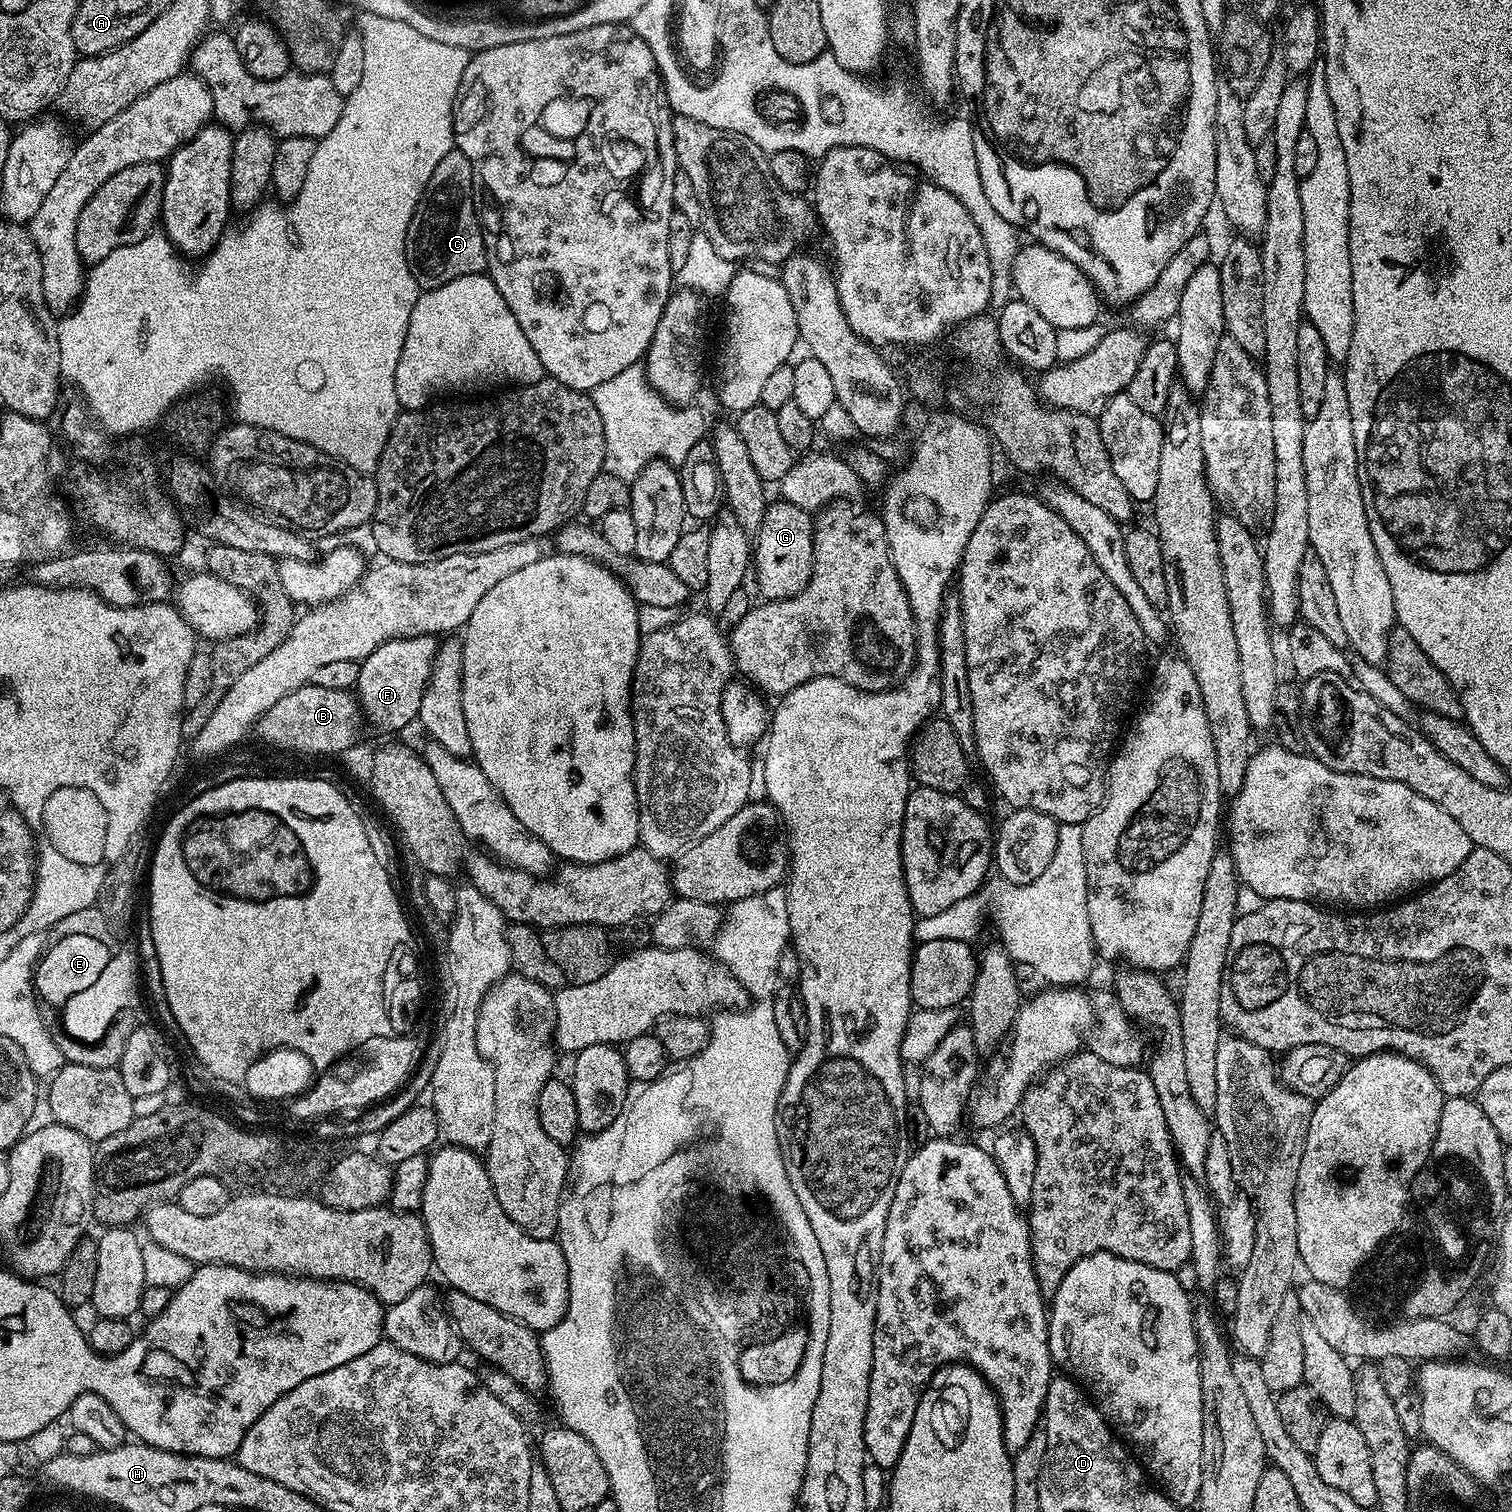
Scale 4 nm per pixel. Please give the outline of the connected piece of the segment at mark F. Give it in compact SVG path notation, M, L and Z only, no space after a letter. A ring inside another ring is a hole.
M435 635L403 636L378 646L360 664L354 695L359 710L380 728L404 728L420 715L422 694L434 666L438 640Z

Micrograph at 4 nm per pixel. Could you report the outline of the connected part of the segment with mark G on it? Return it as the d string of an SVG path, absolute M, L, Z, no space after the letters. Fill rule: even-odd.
M783 498L777 501L777 504L776 501L769 503L764 511L762 526L754 536L754 580L756 576L765 601L785 600L800 593L812 577L814 562L814 520L809 509L794 506Z

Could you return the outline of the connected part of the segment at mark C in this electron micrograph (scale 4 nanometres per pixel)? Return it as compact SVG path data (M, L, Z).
M458 150L450 151L430 174L420 205L406 234L408 265L420 290L437 288L454 278L479 276L487 269L488 251L480 227L478 204L474 199L474 173L470 158Z

